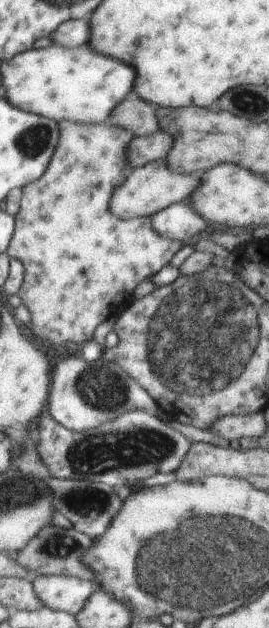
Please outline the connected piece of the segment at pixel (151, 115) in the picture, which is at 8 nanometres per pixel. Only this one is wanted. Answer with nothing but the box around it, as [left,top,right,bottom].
[106,91,159,137]

